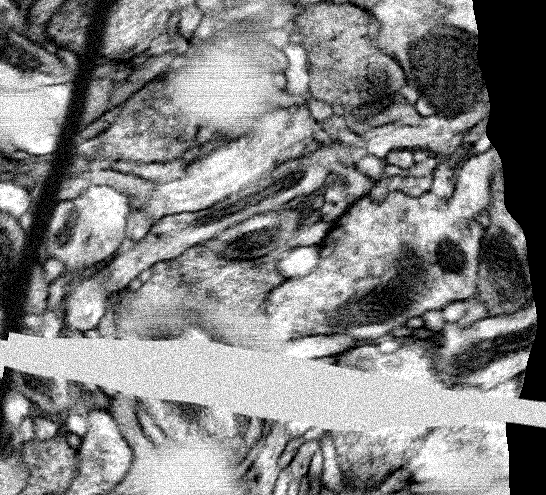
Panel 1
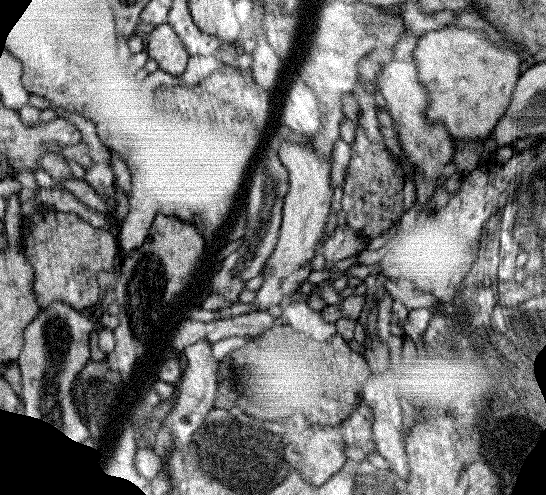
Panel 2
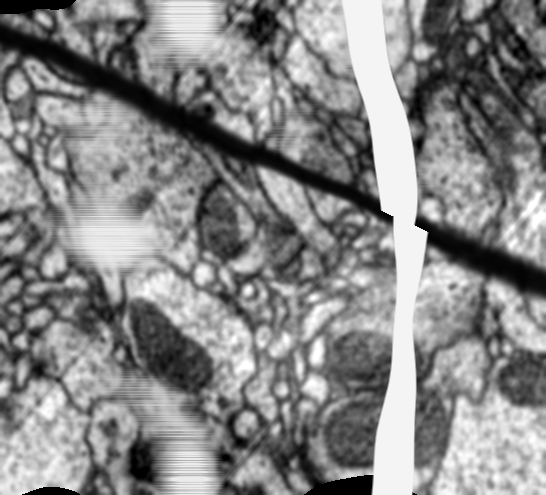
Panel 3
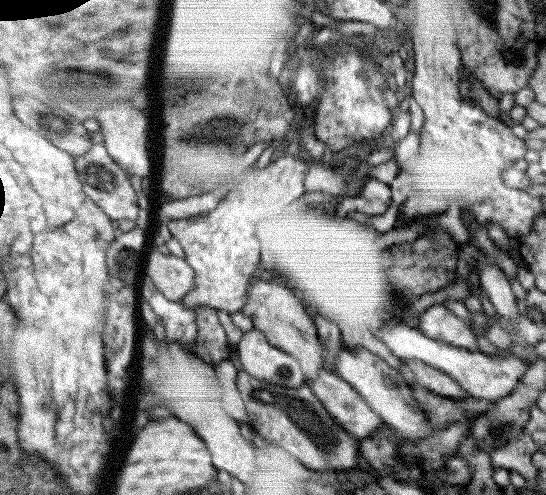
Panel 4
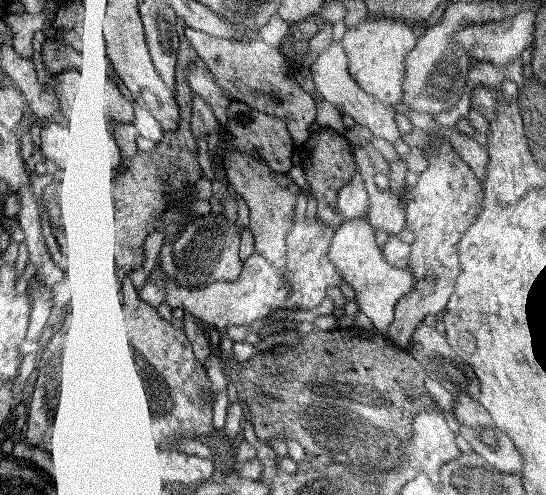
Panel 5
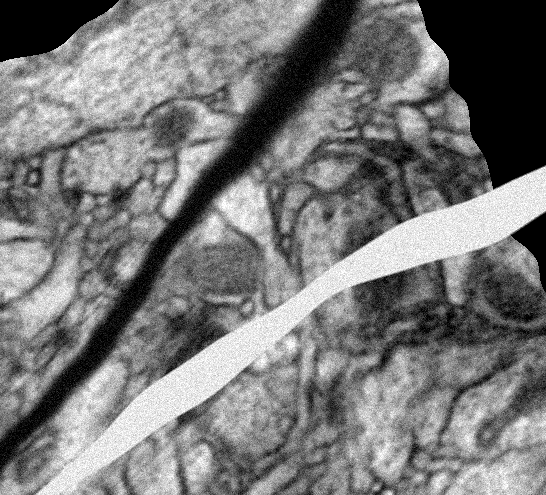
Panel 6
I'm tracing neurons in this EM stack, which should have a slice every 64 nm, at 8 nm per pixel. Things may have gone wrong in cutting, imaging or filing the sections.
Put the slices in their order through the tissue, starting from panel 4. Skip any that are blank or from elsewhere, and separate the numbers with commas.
4, 6, 5, 3, 2, 1

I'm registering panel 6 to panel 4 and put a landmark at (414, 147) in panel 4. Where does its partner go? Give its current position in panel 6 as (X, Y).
(341, 366)

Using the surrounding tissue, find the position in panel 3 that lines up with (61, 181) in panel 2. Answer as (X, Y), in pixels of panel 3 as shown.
(33, 298)

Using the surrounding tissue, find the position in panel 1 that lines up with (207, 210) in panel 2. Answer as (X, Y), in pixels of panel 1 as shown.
(239, 304)

